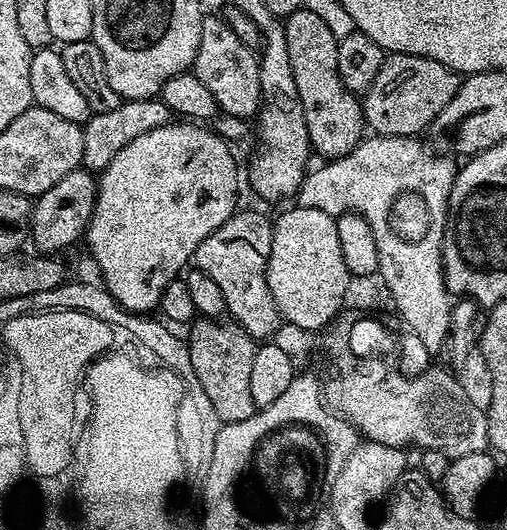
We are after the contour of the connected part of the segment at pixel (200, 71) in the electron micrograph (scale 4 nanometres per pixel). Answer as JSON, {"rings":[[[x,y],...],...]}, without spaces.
{"rings":[[[206,16],[201,23],[199,51],[195,55],[191,71],[215,95],[215,103],[222,114],[249,119],[261,107],[259,87],[259,57],[252,49],[239,43],[235,31],[220,16]]]}

